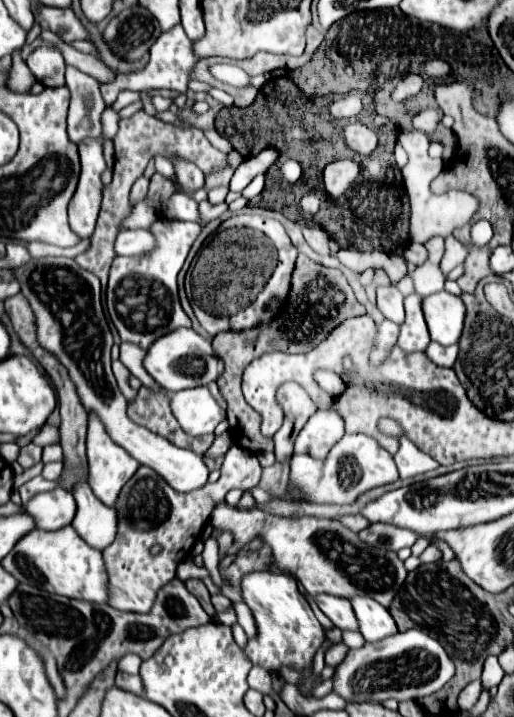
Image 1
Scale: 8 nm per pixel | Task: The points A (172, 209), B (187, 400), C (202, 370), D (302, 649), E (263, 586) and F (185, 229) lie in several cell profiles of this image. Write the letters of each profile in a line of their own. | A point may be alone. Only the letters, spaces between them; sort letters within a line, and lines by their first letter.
A
B
C
D E
F

